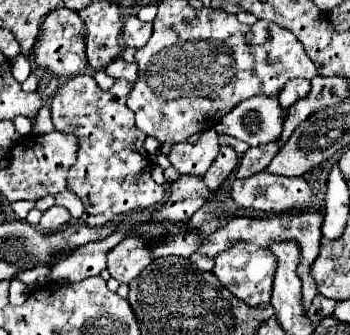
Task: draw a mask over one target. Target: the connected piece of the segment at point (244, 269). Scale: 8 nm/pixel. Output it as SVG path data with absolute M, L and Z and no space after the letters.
M233 243L231 249L219 253L213 257L215 267L213 275L227 287L239 301L255 307L259 303L269 303L271 299L271 283L273 283L273 273L277 269L277 259L269 249L255 247L255 243Z

